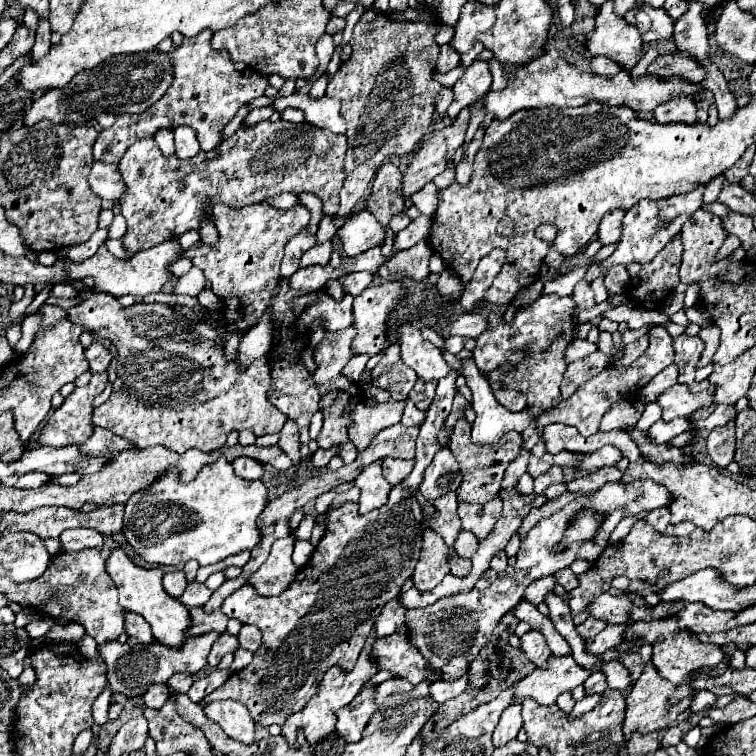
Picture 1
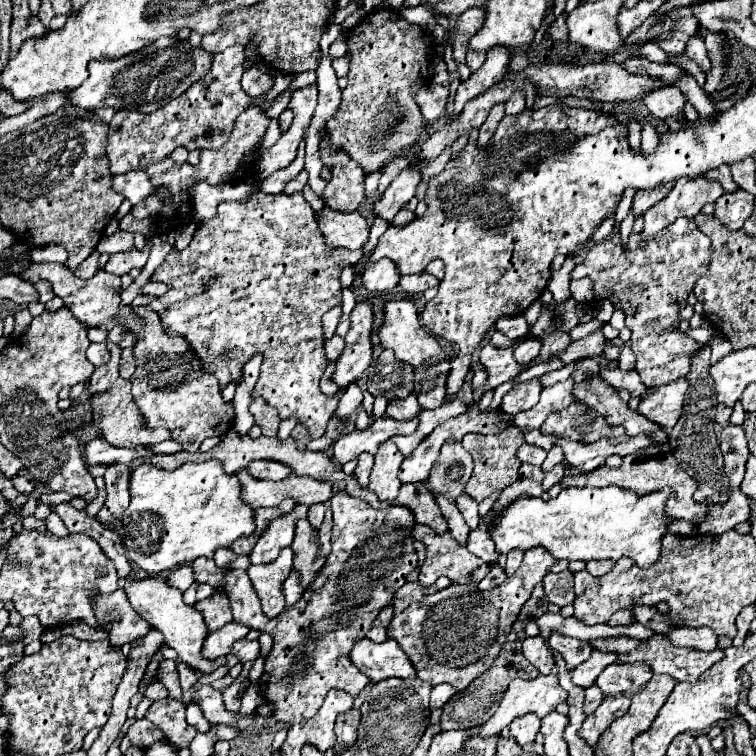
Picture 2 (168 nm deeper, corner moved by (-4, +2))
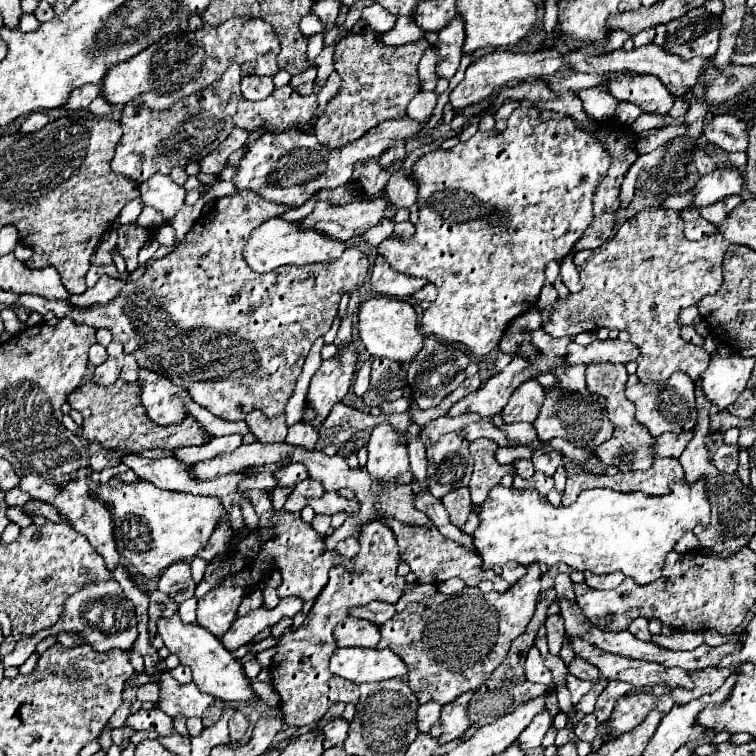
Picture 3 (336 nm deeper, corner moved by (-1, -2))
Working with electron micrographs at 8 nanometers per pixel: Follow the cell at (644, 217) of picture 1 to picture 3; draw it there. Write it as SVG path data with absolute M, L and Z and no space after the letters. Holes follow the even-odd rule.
M727 166L727 168L717 168L717 172L711 172L709 176L703 176L695 184L695 190L697 196L693 206L701 208L727 196L741 196L745 192L745 182L741 170Z

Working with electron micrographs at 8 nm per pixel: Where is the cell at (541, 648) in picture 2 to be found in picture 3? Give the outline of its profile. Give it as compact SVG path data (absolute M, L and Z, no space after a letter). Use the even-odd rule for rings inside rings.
M533 646L527 654L527 662L525 662L525 678L529 682L539 682L539 684L549 684L551 682L551 672L549 668L543 664L543 658L539 654L539 650Z

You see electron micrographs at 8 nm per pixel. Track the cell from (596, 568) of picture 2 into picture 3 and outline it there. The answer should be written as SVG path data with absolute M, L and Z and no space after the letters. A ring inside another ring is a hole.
M585 572L585 584L595 588L595 590L617 588L623 580L625 580L625 576L619 574L619 572L613 572L613 574L591 574L591 572Z

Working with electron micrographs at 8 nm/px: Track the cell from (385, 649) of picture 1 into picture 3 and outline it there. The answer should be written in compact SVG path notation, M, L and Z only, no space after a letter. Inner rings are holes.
M337 648L331 656L329 670L355 684L379 682L407 674L405 664L389 648Z

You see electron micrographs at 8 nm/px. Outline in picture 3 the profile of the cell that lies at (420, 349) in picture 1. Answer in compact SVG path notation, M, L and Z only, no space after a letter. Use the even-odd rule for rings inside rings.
M391 296L369 298L359 306L357 316L359 316L359 338L371 356L383 356L405 364L411 362L423 346L423 336L419 334L417 328L415 308L401 298Z

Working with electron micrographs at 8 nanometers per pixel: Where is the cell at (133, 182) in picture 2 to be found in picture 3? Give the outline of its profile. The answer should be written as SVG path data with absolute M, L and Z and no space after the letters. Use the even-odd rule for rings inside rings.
M153 174L149 180L141 182L139 192L143 204L155 206L165 216L165 222L169 222L169 218L175 216L175 212L183 206L185 200L185 188L177 186L165 174Z

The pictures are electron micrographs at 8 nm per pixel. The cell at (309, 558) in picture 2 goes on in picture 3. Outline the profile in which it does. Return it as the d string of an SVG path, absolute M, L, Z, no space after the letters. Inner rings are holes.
M251 490L249 502L253 504L259 516L259 526L253 530L239 532L231 540L227 548L231 570L219 586L211 588L199 600L197 608L197 624L209 630L217 638L221 638L227 632L227 628L237 620L237 608L241 604L243 594L249 590L249 586L259 584L259 580L267 570L279 570L283 574L283 584L279 586L279 598L299 596L303 600L315 600L321 594L321 588L325 588L329 580L329 570L335 568L337 564L353 572L353 560L337 554L335 550L333 552L327 550L323 536L317 534L311 528L311 524L305 524L299 512L275 510L271 504L271 496L263 490Z

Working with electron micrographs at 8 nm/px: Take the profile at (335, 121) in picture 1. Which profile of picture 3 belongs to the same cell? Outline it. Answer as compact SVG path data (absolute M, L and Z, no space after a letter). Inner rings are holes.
M313 36L313 38L309 38L309 48L307 48L307 58L309 58L309 62L313 62L315 56L319 56L321 50L323 50L323 36Z

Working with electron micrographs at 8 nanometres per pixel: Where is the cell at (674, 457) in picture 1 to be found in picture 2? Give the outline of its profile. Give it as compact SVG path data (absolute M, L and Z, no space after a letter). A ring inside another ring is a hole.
M590 358L580 360L580 362L576 364L572 376L574 376L574 396L576 396L576 400L582 400L582 402L586 402L588 406L592 406L596 412L600 412L600 414L608 420L608 424L612 424L612 426L620 426L620 424L622 424L622 426L626 428L626 434L628 434L628 436L648 434L648 436L652 436L652 438L656 440L656 444L666 444L668 436L666 436L664 428L656 426L656 422L652 422L652 420L646 420L646 416L642 416L640 412L630 410L628 404L620 400L618 392L612 390L612 386L606 386L606 384L602 384L602 382L598 380L598 378L600 378L600 366L598 366L594 360L590 360Z

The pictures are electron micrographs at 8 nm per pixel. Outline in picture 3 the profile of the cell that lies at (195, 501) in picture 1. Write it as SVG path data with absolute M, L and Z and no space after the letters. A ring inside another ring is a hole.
M119 480L91 484L89 496L95 496L113 508L113 536L117 550L121 558L145 578L161 576L171 564L195 558L197 550L207 544L213 528L229 518L217 498L159 490L147 480L139 480L137 484L123 484Z

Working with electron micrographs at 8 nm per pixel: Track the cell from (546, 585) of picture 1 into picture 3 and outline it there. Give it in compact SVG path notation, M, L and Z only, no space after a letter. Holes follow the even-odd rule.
M557 574L557 576L555 576L555 592L557 592L557 598L569 598L569 600L575 600L575 594L573 594L573 582L571 582L569 574Z

